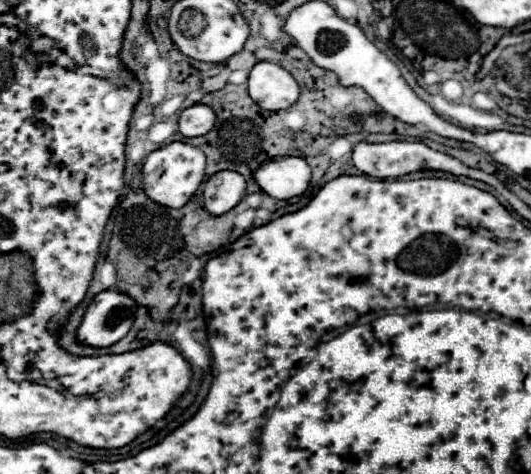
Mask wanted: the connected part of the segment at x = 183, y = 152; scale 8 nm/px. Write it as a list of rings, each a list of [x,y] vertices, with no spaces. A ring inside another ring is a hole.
[[[173,142],[151,152],[143,162],[141,172],[143,172],[143,190],[153,202],[159,202],[161,206],[167,208],[181,208],[187,204],[187,200],[195,194],[195,190],[203,182],[205,154],[197,146]]]

